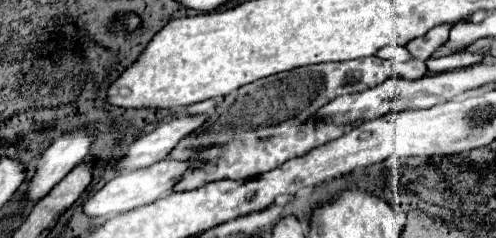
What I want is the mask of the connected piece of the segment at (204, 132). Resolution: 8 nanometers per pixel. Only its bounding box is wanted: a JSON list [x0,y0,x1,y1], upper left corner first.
[168,26,452,192]

